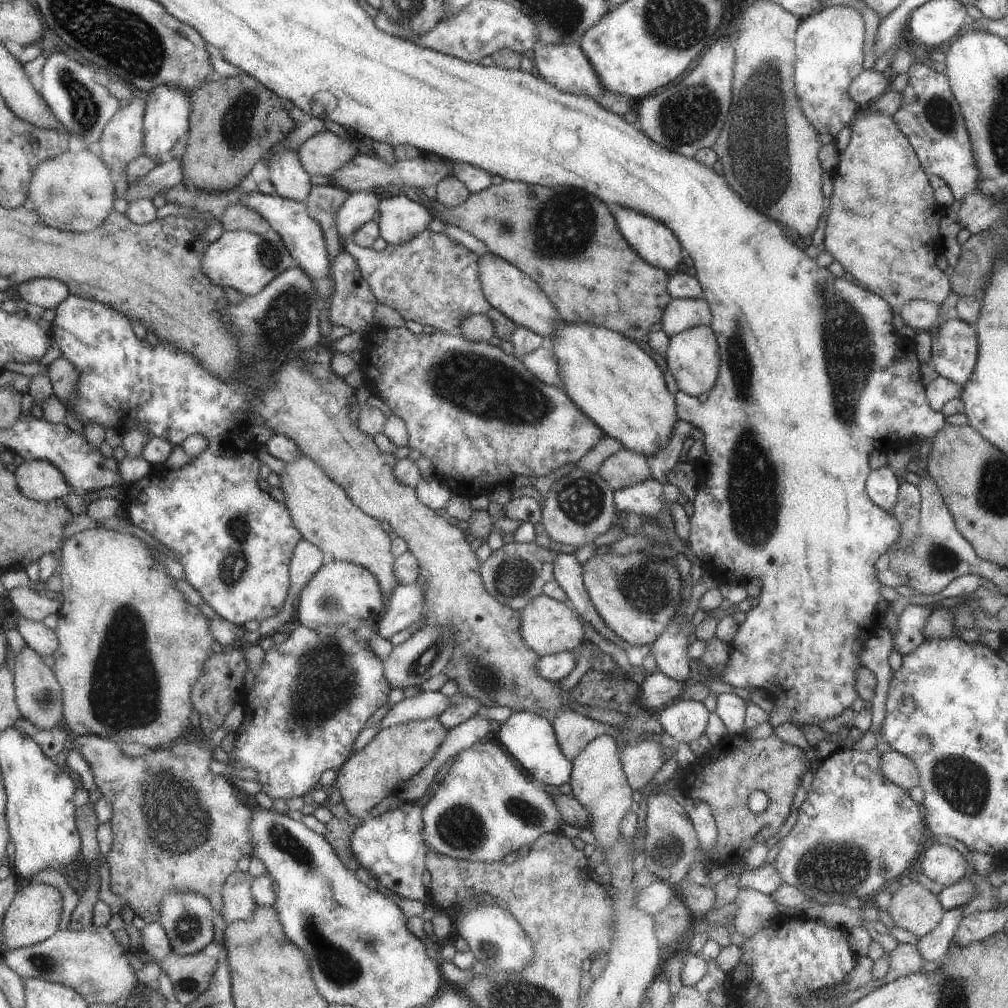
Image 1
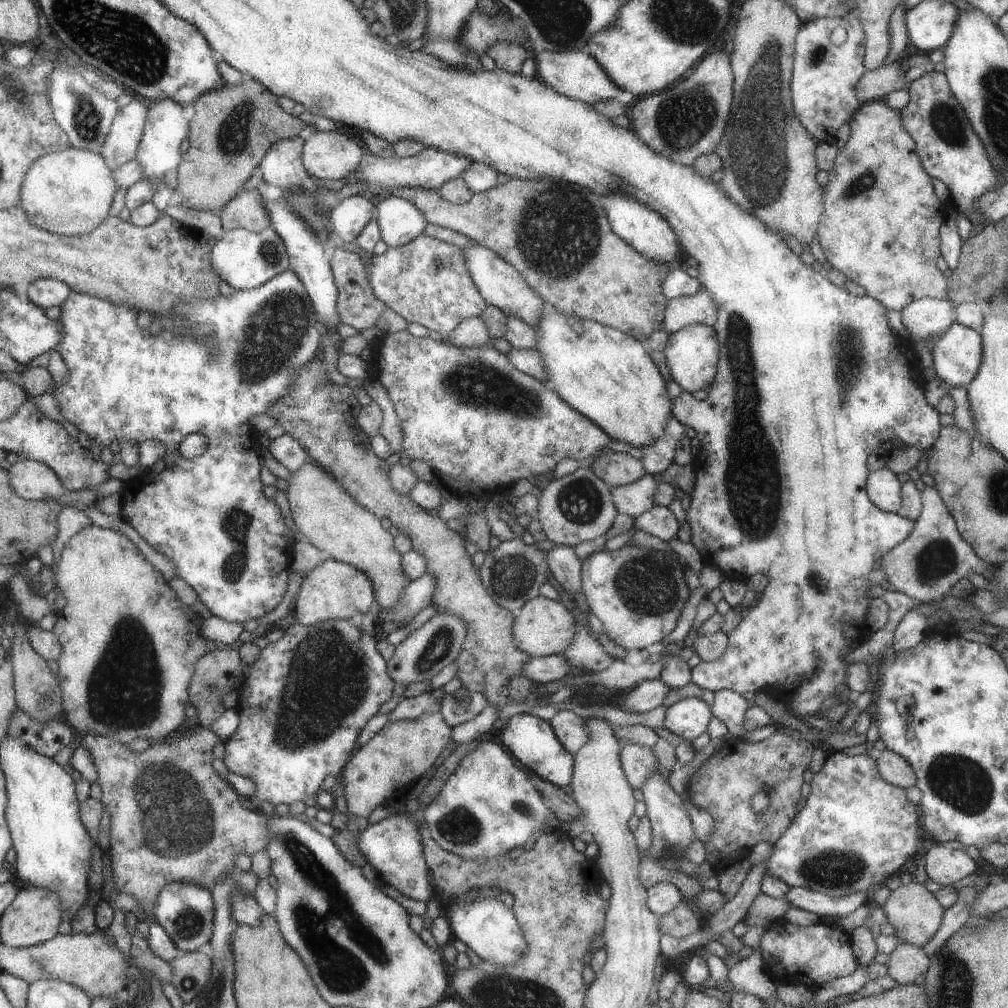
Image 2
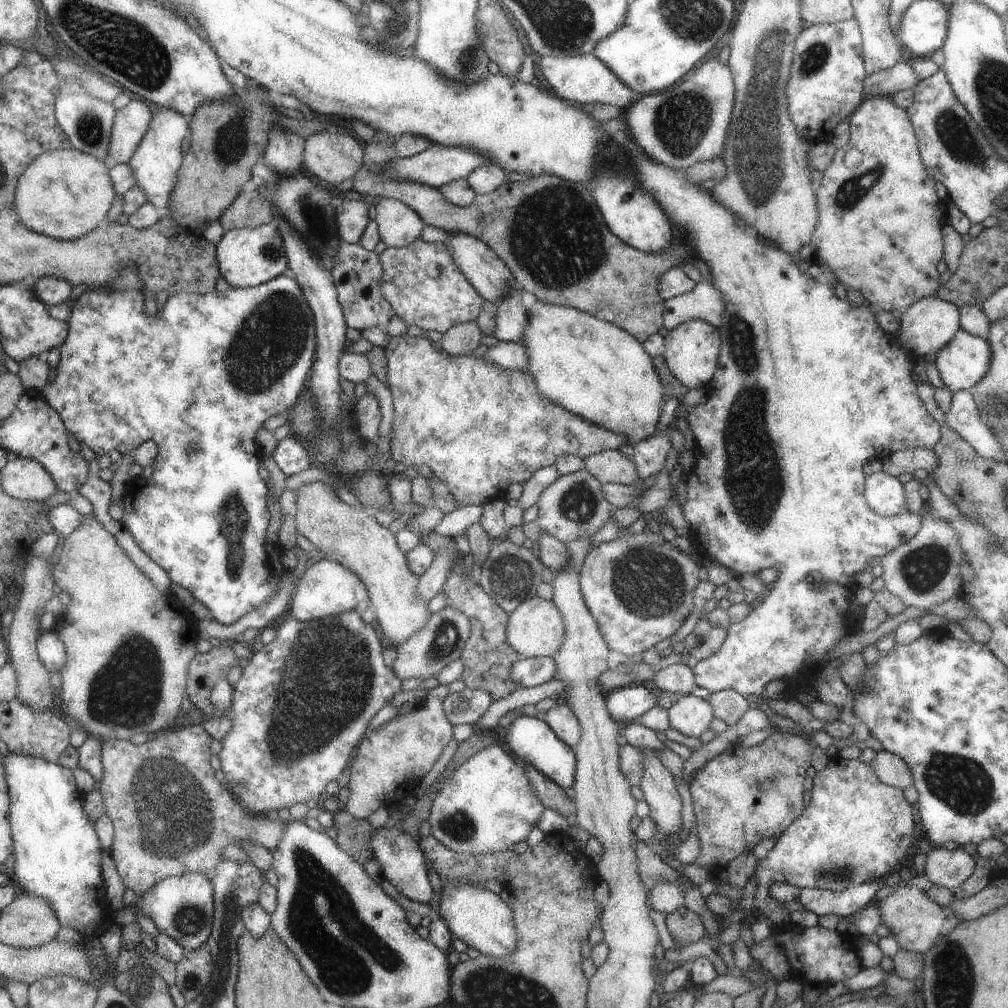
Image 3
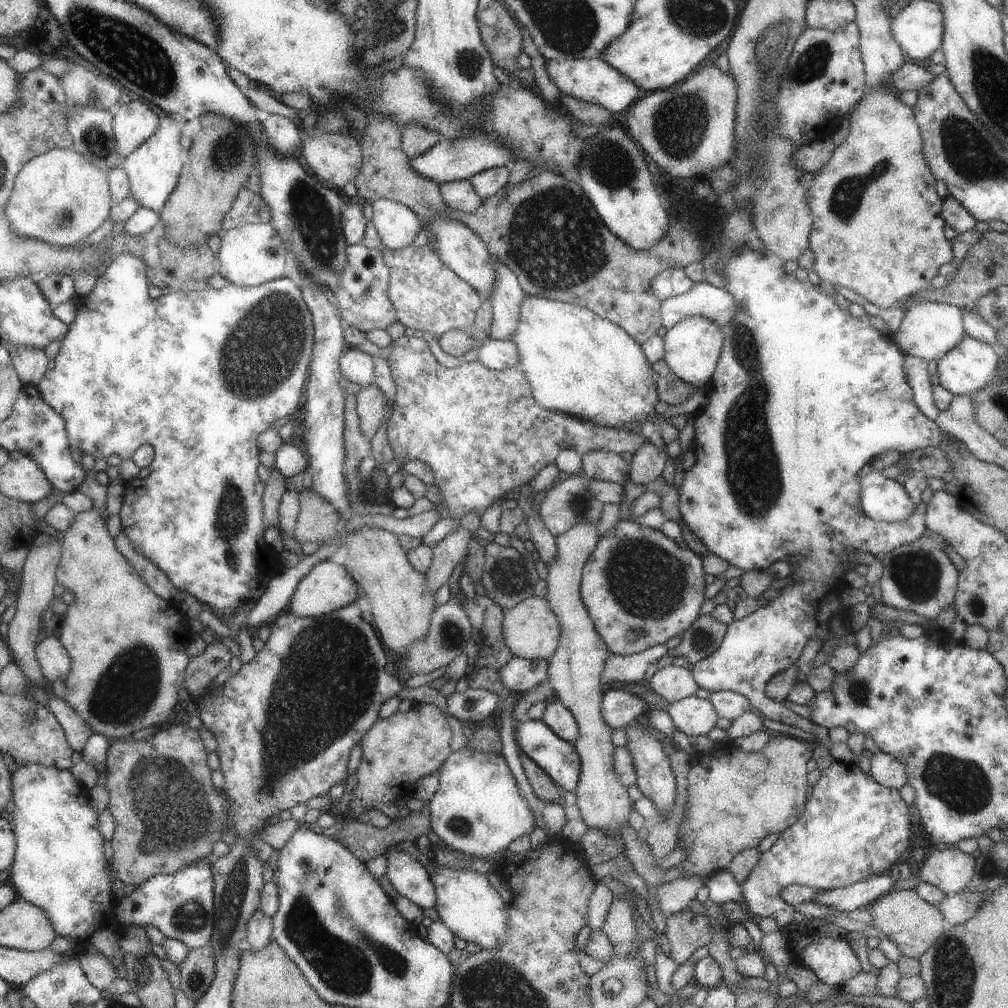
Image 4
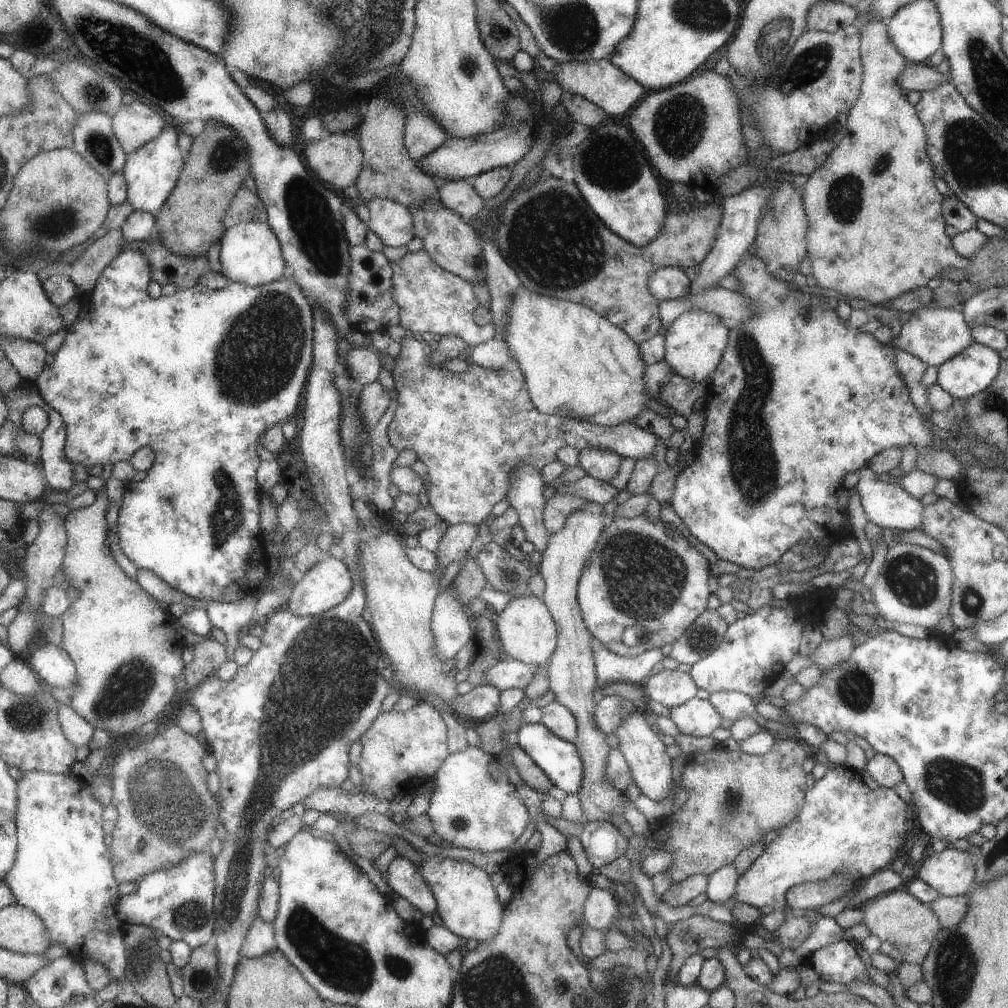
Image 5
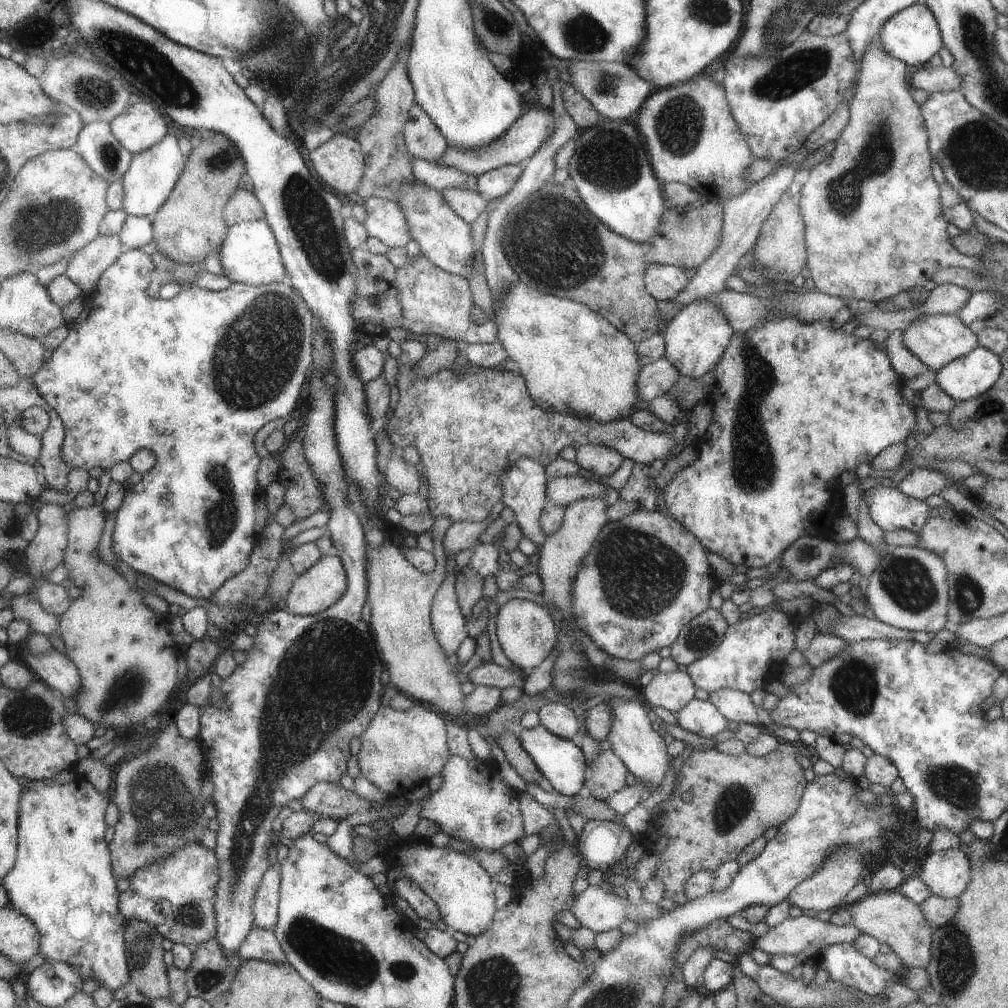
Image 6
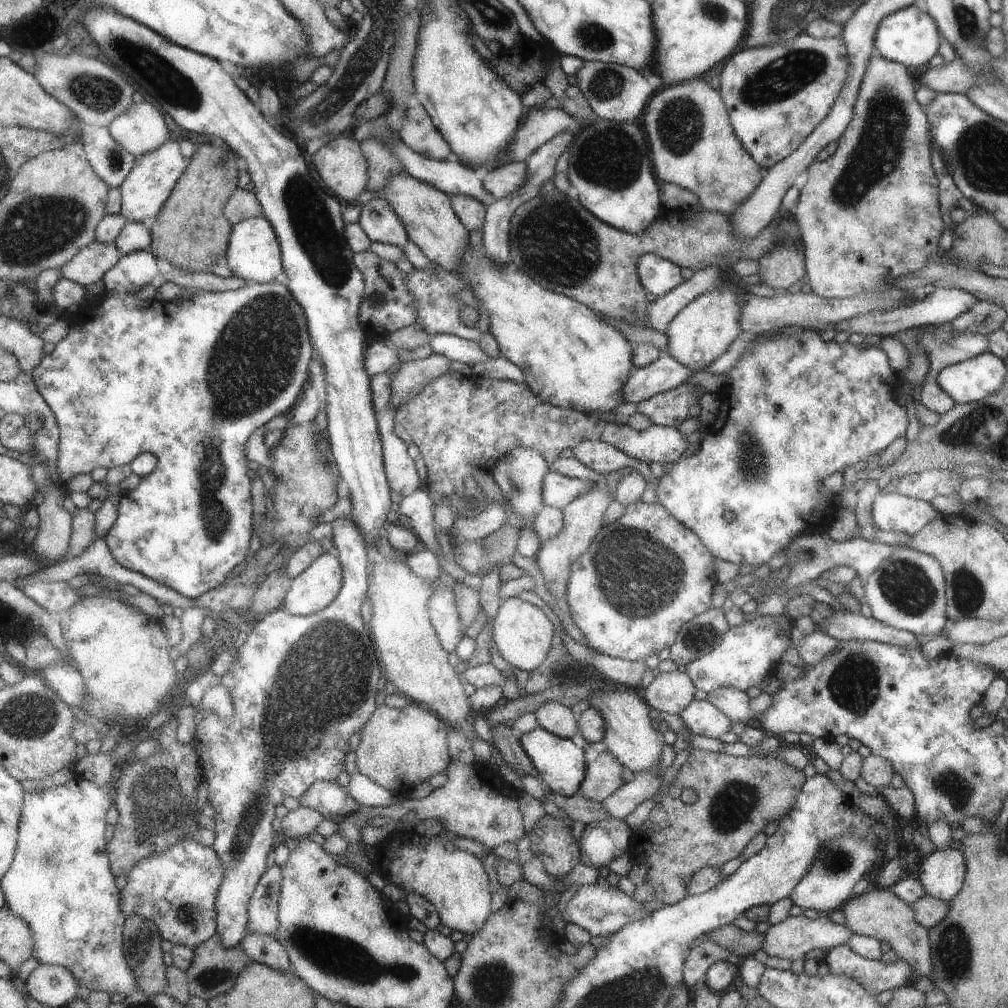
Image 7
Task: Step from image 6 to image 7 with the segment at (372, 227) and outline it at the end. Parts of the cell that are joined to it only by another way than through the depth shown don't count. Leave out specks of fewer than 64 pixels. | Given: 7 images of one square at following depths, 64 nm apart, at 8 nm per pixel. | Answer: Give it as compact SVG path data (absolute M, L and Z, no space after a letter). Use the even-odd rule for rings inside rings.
M375 196L361 206L358 220L361 228L369 235L372 242L387 243L405 248L409 244L409 234L403 220L394 212L393 206L382 196Z

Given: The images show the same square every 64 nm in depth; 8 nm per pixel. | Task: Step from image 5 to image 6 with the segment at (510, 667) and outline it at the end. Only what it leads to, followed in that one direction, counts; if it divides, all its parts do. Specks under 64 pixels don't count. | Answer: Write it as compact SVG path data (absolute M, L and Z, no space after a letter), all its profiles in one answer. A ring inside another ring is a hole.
M491 661L483 666L475 667L467 674L467 681L473 685L485 685L488 687L503 688L515 686L522 688L528 671L523 671L511 664L509 667L499 666Z

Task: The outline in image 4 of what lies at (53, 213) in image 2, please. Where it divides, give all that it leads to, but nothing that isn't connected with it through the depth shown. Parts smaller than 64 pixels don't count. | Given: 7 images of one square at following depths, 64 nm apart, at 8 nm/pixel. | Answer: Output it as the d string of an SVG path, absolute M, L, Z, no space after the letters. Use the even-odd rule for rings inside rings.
M72 147L55 148L36 156L20 174L5 216L11 222L13 232L25 238L35 238L51 246L73 248L109 218L115 205L109 174Z

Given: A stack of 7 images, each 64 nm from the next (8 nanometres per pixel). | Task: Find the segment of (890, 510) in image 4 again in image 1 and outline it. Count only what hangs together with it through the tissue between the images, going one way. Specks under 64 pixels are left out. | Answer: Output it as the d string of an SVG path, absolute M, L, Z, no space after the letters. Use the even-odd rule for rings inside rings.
M889 466L871 469L864 482L865 496L879 508L889 510L895 504L899 484Z

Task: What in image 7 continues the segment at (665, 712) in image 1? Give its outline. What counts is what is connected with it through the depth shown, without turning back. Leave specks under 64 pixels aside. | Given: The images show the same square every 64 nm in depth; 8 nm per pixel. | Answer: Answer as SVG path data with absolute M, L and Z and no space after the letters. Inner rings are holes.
M693 699L682 710L681 717L690 733L711 739L718 739L721 734L729 731L734 723L724 712L704 700Z

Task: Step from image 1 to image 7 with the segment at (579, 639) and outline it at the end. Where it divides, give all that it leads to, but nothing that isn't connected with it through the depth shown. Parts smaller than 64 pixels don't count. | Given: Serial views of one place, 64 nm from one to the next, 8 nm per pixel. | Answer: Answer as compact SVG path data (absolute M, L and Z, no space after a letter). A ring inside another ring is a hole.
M516 597L499 602L495 616L491 618L491 638L499 658L520 678L540 666L549 652L553 628L551 622L537 606Z

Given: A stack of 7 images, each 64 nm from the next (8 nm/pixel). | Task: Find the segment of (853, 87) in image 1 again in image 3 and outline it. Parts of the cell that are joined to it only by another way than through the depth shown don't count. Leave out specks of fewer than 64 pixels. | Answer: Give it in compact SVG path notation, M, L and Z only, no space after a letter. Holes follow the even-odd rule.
M903 60L895 62L895 66L869 74L863 78L863 88L861 94L863 99L865 96L886 96L890 97L894 92L913 88L917 82L921 80L919 74L915 74L915 70L911 65Z

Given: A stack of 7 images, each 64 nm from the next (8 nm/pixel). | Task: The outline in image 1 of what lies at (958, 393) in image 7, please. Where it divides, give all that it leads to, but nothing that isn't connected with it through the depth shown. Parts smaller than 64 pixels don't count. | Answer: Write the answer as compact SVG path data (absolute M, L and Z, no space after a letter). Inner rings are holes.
M946 318L937 330L937 333L931 335L930 342L931 366L937 372L939 377L957 382L961 387L969 380L975 362L977 362L977 336L975 336L974 325L967 324L957 318Z

